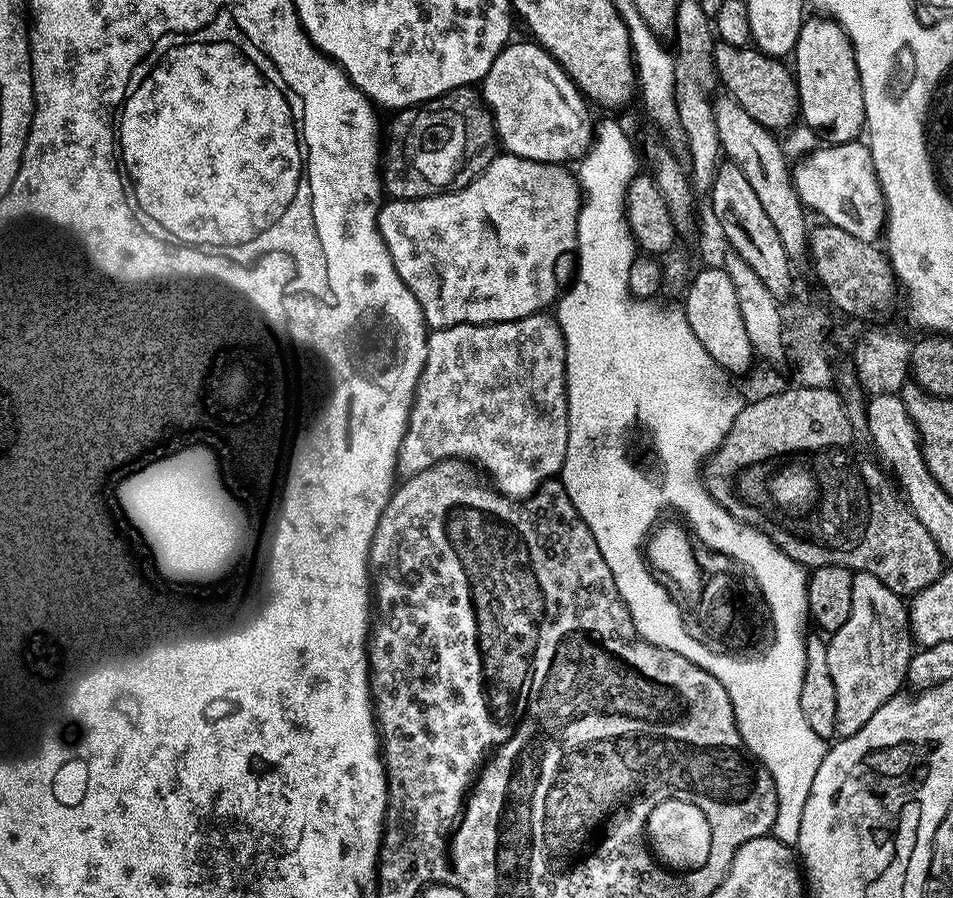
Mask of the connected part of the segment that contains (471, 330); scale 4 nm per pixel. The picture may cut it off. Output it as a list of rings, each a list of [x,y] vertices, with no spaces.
[[[548,314],[527,316],[514,322],[501,324],[459,324],[449,328],[437,328],[429,335],[428,354],[420,380],[416,383],[416,398],[412,402],[412,412],[408,415],[408,429],[404,441],[400,443],[398,468],[401,473],[413,474],[426,470],[443,460],[459,458],[481,464],[488,471],[491,483],[497,492],[509,496],[511,500],[524,500],[533,496],[547,480],[559,477],[560,467],[566,458],[568,441],[568,390],[566,388],[566,342],[564,332],[555,319]]]

